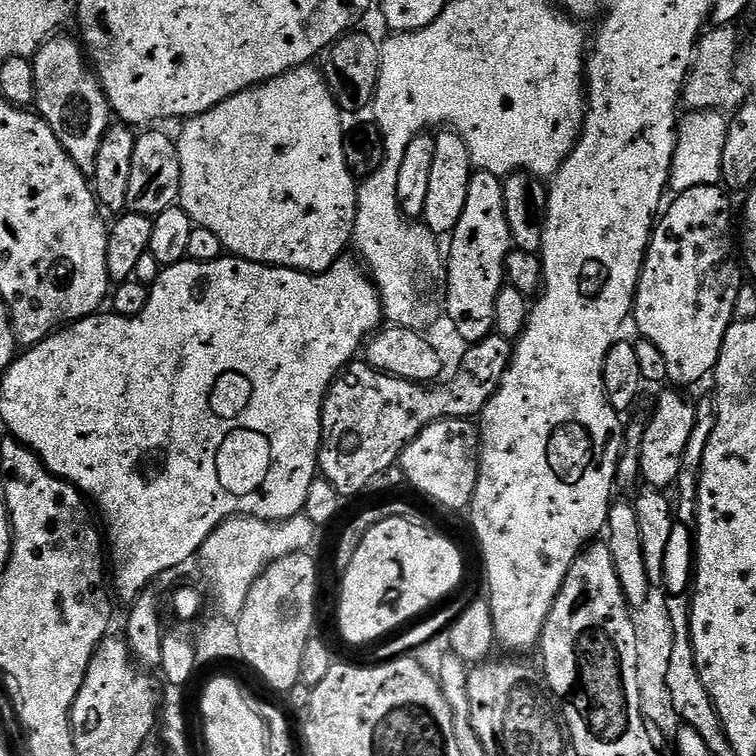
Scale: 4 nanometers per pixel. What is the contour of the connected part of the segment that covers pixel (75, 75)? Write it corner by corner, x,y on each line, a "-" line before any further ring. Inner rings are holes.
53,34
31,57
36,83
35,111
54,130
58,142
70,154
70,158
82,170
82,174
91,178
94,174
94,162
98,162
98,146
109,130
114,113
108,106
108,99
102,90
100,80
82,47
79,39

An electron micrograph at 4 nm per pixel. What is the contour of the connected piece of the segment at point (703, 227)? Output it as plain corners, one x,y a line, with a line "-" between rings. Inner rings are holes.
719,185
696,186
677,193
674,198
676,201
672,205
669,203
655,221
652,239
648,242
648,253
644,256
644,265
640,271
634,324
636,320
636,328
643,339
658,346
666,362
668,380
676,383
673,384
676,386
696,384
707,372
708,375
715,373
726,330
733,321
738,290
746,283
741,261
740,264
736,261
738,244
732,241
732,204
727,194

